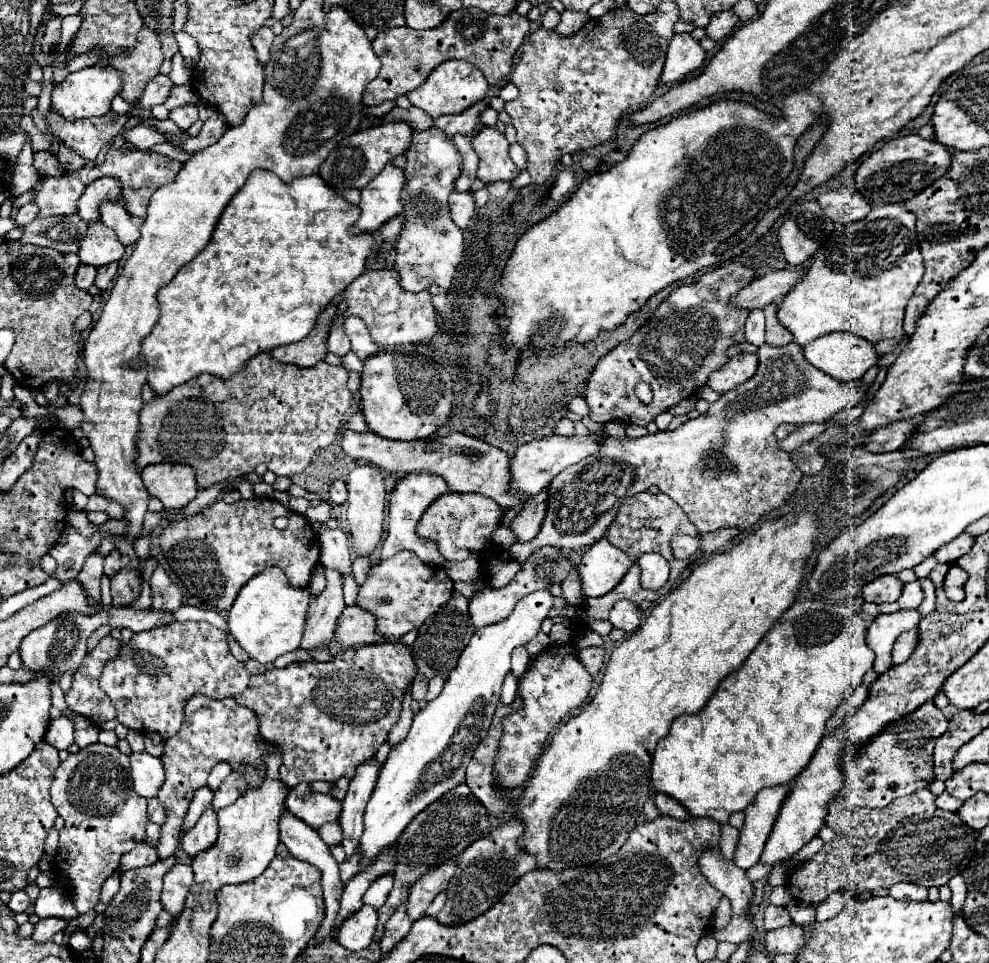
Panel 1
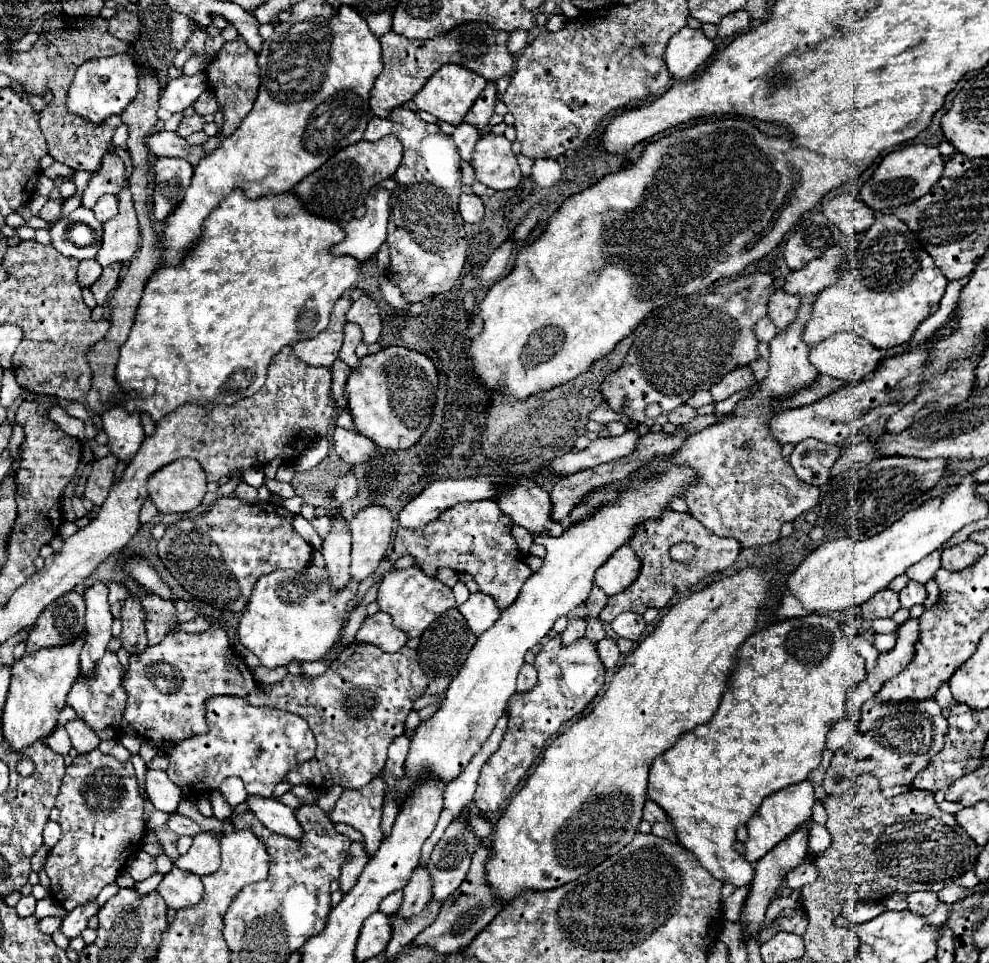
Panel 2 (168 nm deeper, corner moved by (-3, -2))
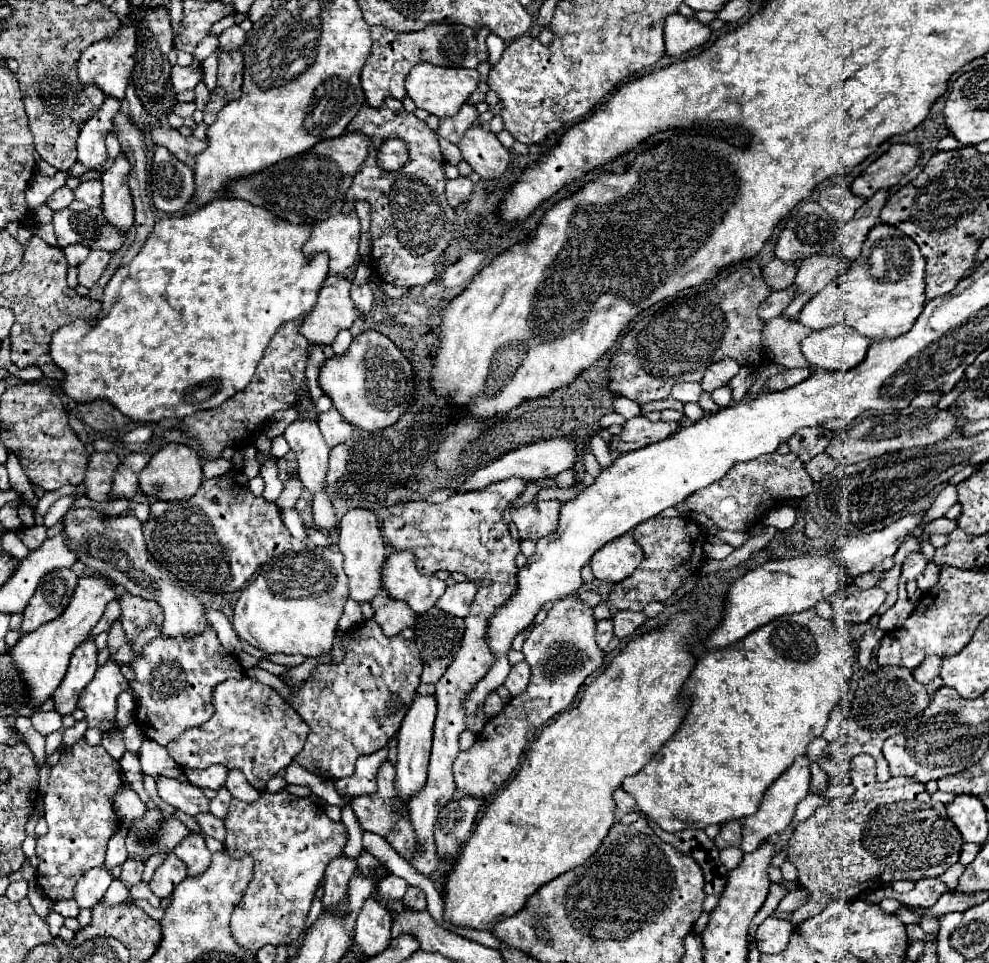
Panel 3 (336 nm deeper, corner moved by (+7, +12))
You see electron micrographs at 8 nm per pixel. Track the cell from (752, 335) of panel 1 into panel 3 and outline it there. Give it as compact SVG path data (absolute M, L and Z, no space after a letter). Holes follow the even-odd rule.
M792 287L784 289L784 291L770 293L766 297L766 301L762 301L762 305L758 307L758 317L762 321L768 321L772 317L778 317L786 309L786 305L792 301L792 295L794 295L794 289Z

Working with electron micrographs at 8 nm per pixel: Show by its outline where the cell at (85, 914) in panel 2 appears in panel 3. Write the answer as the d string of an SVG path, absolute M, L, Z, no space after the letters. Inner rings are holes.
M96 867L90 869L88 873L84 873L84 877L78 881L78 885L74 887L74 901L78 903L78 907L94 907L96 901L100 901L106 893L106 889L112 883L112 875L106 867Z

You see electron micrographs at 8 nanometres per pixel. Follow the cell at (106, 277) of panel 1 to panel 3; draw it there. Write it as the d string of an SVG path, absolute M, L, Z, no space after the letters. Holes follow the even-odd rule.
M94 249L94 251L90 251L88 259L86 259L82 265L78 265L78 283L90 289L90 287L100 279L100 275L104 273L110 257L112 257L112 255L106 253L104 249Z

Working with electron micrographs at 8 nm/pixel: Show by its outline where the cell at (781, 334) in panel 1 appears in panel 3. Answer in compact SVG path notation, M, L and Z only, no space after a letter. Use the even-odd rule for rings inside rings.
M774 259L762 269L762 275L772 291L782 291L794 283L796 267L794 263L784 263L780 259Z

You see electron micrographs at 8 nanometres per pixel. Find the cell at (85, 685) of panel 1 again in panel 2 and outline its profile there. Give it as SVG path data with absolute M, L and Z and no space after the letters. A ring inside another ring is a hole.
M106 651L104 659L100 659L100 667L96 667L96 675L92 675L90 681L84 681L82 677L74 683L74 687L68 693L68 705L78 713L78 717L100 737L100 739L118 739L120 737L120 723L122 713L126 709L128 695L122 687L124 669L116 657L116 653Z

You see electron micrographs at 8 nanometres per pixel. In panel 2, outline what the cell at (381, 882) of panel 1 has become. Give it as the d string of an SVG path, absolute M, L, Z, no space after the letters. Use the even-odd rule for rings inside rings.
M394 891L392 895L384 897L384 901L380 903L380 911L384 915L394 915L400 909L400 905L402 905L402 897L404 897L402 891Z

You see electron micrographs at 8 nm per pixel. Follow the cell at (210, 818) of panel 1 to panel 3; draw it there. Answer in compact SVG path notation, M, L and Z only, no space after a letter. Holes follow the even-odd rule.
M190 833L188 837L184 837L180 845L174 849L174 853L186 863L188 875L204 873L210 865L210 855L212 855L200 833Z

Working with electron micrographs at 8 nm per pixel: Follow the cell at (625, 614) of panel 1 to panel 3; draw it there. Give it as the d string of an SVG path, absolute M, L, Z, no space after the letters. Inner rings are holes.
M616 611L612 617L614 633L624 639L630 633L634 633L636 627L640 627L646 621L646 615L642 611Z

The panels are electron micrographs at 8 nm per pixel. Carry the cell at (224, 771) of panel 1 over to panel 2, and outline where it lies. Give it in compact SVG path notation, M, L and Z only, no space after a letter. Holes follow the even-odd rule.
M212 791L212 795L210 795L210 803L212 803L212 807L214 807L214 817L216 817L218 821L230 819L230 817L234 815L234 807L228 805L226 799L224 799L218 791Z

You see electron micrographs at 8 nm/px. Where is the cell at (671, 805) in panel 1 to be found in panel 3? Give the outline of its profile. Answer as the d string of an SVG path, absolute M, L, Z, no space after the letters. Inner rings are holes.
M618 789L618 793L614 793L614 799L616 799L616 813L630 813L630 811L638 811L636 807L636 801L634 797L630 797L630 793Z

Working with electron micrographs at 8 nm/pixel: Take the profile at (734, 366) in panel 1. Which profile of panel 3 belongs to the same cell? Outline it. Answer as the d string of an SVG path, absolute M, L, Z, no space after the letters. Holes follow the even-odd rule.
M722 359L722 361L708 367L708 371L704 373L704 379L700 381L702 389L714 391L714 389L726 385L738 371L740 371L740 365L734 359Z

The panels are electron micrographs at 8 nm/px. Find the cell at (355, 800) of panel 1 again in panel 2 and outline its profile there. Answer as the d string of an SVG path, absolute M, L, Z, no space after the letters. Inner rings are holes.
M352 843L350 851L348 851L348 857L346 857L346 863L342 865L342 873L340 873L340 891L346 895L354 885L356 885L356 879L362 875L364 867L368 863L368 855L364 851L364 845L362 843Z

